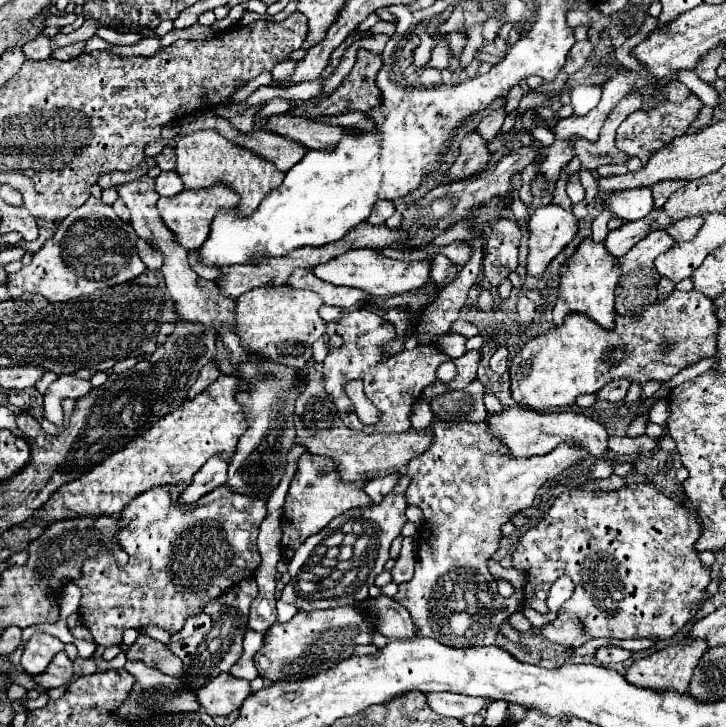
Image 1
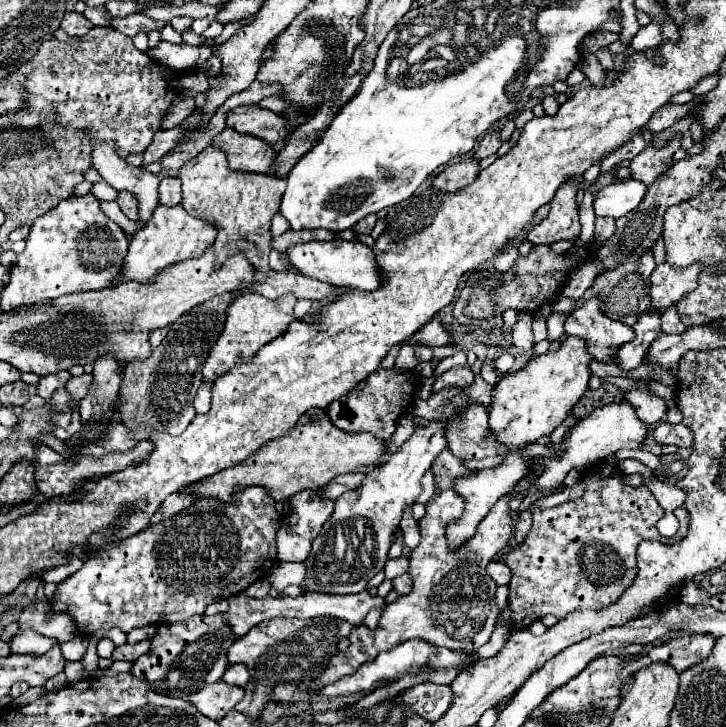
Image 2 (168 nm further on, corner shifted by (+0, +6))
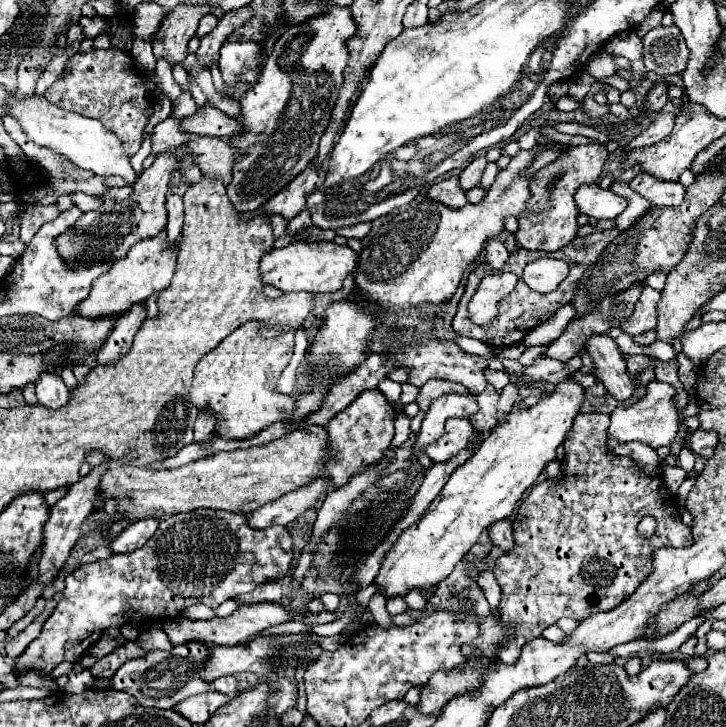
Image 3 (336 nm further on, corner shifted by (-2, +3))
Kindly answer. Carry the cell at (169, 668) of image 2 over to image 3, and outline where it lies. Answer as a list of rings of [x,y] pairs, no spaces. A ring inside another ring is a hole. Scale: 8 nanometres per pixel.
[[[192,641],[188,645],[174,645],[168,653],[164,651],[148,651],[142,659],[126,661],[116,675],[112,677],[112,689],[126,691],[138,699],[144,707],[158,707],[158,709],[172,709],[180,701],[190,695],[198,695],[210,691],[212,683],[200,677],[200,669],[204,669],[208,661],[208,653],[212,647],[202,645],[202,641]]]

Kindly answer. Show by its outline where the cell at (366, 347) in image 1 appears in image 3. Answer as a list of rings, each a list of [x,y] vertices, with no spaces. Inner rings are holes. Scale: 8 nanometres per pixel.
[[[368,389],[368,391],[362,391],[344,411],[340,411],[326,425],[332,453],[336,453],[336,463],[330,463],[326,467],[326,475],[332,477],[336,487],[344,485],[350,479],[350,475],[356,473],[362,465],[376,463],[380,459],[382,451],[392,443],[394,419],[396,419],[396,409],[384,397],[384,393],[380,389]]]

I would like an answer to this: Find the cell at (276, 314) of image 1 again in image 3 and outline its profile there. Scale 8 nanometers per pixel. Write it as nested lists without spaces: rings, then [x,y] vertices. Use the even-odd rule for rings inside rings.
[[[266,321],[244,323],[240,329],[234,329],[216,349],[206,353],[204,359],[200,359],[200,363],[194,369],[190,401],[200,409],[210,407],[218,415],[216,431],[220,437],[226,437],[226,439],[244,439],[244,437],[250,437],[250,435],[266,429],[268,425],[272,425],[276,421],[284,421],[288,417],[288,413],[292,411],[294,401],[290,399],[290,395],[278,393],[276,385],[278,385],[277,382],[284,367],[288,365],[288,361],[292,357],[292,349],[294,349],[294,331],[270,327],[270,323],[266,323]],[[266,331],[274,331],[274,335],[266,337]]]

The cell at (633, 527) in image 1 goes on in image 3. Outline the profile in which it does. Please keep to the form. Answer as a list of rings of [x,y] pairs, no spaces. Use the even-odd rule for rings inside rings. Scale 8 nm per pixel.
[[[580,413],[564,439],[566,457],[562,461],[562,485],[556,485],[552,481],[534,485],[530,495],[520,503],[516,511],[516,519],[512,523],[516,547],[500,555],[496,567],[492,569],[502,587],[502,601],[498,605],[498,611],[508,627],[508,637],[504,645],[498,647],[498,659],[502,663],[516,663],[520,647],[540,637],[540,631],[544,631],[544,627],[554,625],[562,617],[582,621],[584,617],[590,617],[598,611],[614,609],[648,577],[650,555],[656,547],[692,545],[692,533],[688,525],[682,523],[674,503],[677,498],[671,495],[662,478],[662,468],[666,462],[659,461],[656,475],[648,477],[636,469],[636,463],[632,459],[616,457],[606,445],[608,421],[610,417],[602,413]],[[644,515],[652,515],[658,523],[656,533],[650,539],[644,539],[636,531]]]

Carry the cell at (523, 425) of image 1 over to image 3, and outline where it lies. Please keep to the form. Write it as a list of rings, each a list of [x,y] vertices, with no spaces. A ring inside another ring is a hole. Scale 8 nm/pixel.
[[[450,419],[446,423],[446,433],[436,443],[428,445],[424,453],[432,461],[450,461],[458,453],[470,449],[474,445],[474,437],[478,435],[476,427],[470,419]]]

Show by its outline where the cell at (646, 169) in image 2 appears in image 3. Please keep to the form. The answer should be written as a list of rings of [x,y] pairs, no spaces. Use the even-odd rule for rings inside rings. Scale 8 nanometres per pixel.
[[[638,173],[630,181],[630,189],[650,203],[662,207],[680,205],[684,197],[684,185],[680,181],[656,181],[656,177],[652,177],[650,173]]]

